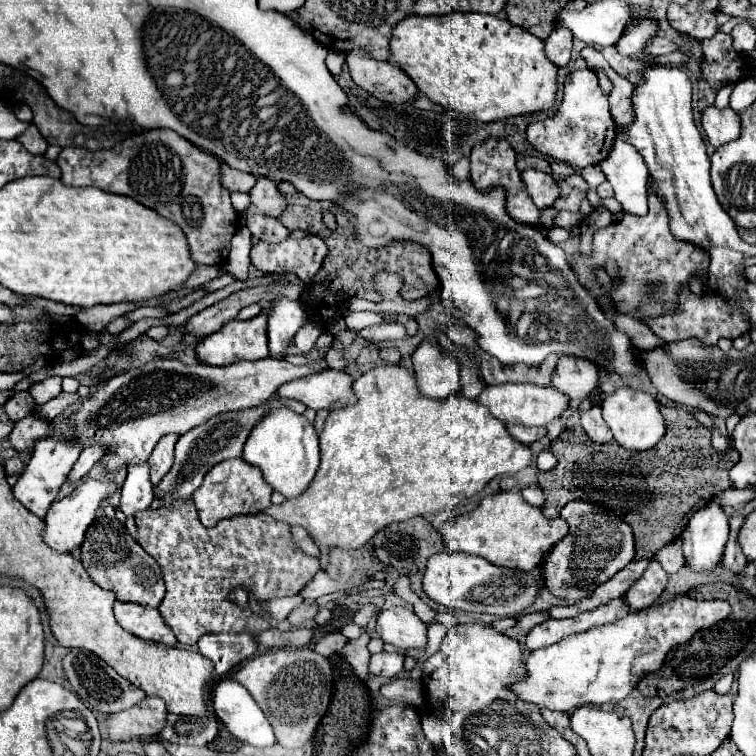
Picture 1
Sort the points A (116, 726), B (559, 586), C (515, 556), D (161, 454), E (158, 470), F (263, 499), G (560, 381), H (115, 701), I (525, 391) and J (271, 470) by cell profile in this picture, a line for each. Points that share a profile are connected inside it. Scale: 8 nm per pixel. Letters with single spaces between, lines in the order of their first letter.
A
B
C
D E
F
G
H
I
J

